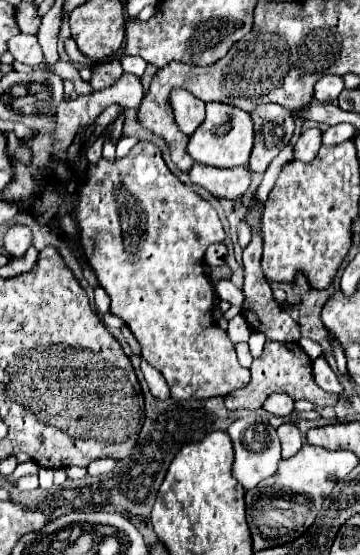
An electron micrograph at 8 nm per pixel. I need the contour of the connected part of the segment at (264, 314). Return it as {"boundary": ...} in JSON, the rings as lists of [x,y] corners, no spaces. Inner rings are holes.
{"boundary":[[[251,202],[247,220],[251,224],[253,230],[253,238],[249,242],[249,246],[243,250],[243,268],[245,268],[245,284],[243,284],[243,294],[245,294],[245,302],[241,308],[241,316],[247,320],[247,324],[251,326],[253,332],[261,332],[267,336],[267,340],[279,340],[279,342],[297,342],[301,338],[299,334],[299,324],[285,312],[285,308],[281,308],[273,296],[271,296],[271,286],[267,282],[267,278],[261,272],[261,248],[263,248],[263,240],[259,236],[259,218],[261,218],[261,206],[255,206]]]}

